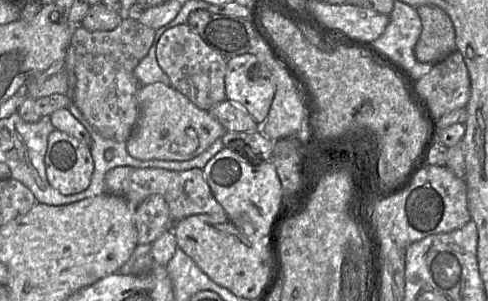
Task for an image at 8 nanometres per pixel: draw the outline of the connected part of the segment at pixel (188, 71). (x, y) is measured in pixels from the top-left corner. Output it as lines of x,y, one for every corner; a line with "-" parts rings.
187,23
171,27
161,35
157,43
156,57
160,67
169,76
172,87
200,109
208,111
227,99
225,89
227,61
208,46

